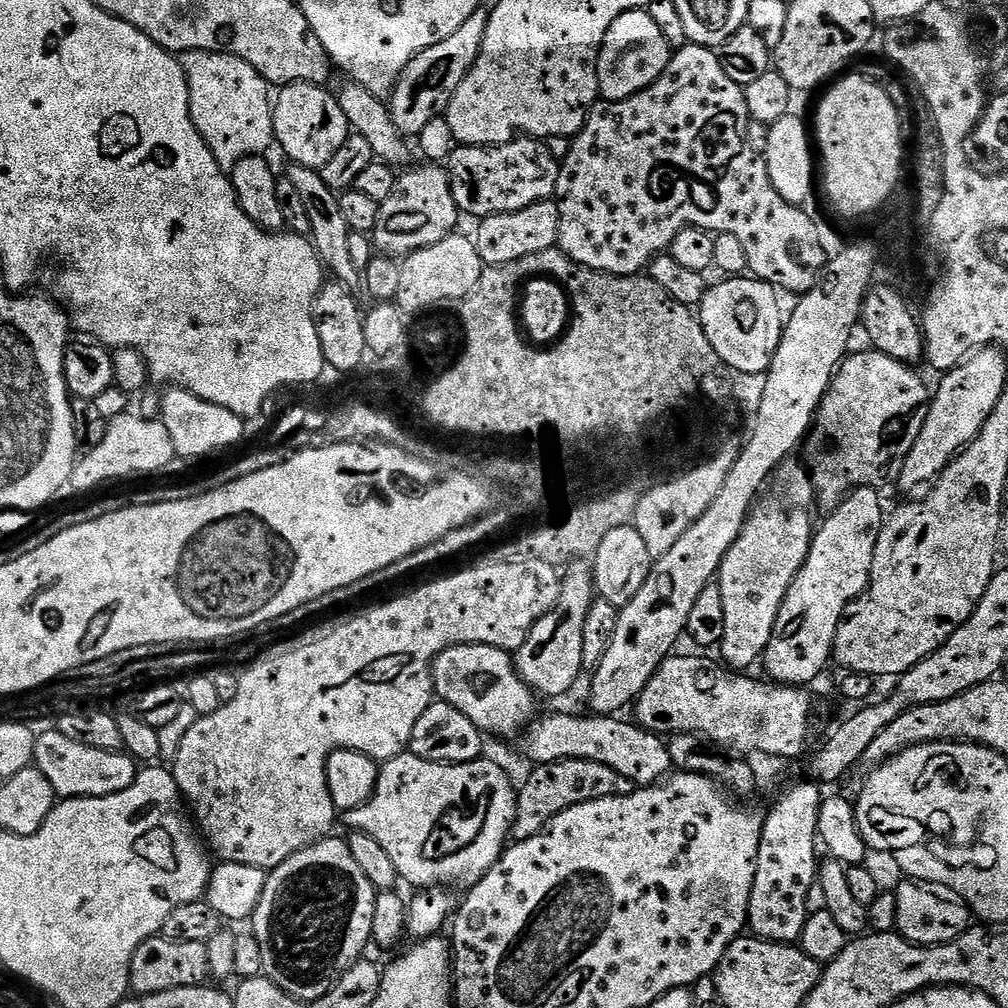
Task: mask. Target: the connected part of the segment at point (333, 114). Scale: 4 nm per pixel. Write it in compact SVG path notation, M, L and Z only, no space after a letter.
M290 84L275 93L272 121L276 131L275 143L293 164L320 169L334 158L342 142L350 135L346 114L338 106L335 95L327 87L318 84Z

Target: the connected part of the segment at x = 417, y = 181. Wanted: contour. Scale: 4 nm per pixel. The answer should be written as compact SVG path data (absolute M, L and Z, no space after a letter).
M440 166L424 167L428 168L409 167L401 171L396 177L396 185L390 198L386 198L386 202L380 204L378 222L370 234L377 253L393 258L403 258L412 252L417 252L419 248L434 246L434 242L442 242L442 238L451 236L457 231L456 223L462 220L462 213L457 210L452 197L447 171Z

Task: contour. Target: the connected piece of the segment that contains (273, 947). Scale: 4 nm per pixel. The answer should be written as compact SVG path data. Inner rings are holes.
M325 838L306 846L271 869L256 913L250 921L250 931L262 946L263 975L282 986L286 994L305 1002L322 998L322 994L330 991L338 977L365 955L364 947L369 947L372 939L378 889L372 885L370 878L366 878L366 874L362 874L358 862L354 862L347 839L332 839Z

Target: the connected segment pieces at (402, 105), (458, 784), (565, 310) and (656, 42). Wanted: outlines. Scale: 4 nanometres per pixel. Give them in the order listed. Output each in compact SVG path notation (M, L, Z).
M478 9L450 38L442 38L434 46L422 50L413 60L404 67L402 74L396 79L396 86L390 93L390 107L394 126L398 128L406 138L419 137L422 126L430 122L436 116L444 116L448 110L448 103L458 90L462 78L474 66L474 62L480 53L482 38L486 38L486 26L488 25L489 9Z
M405 754L383 761L379 770L374 794L362 806L343 813L342 824L344 820L345 829L370 834L379 842L403 883L413 884L416 890L452 884L471 886L500 861L516 817L517 789L494 761L481 758L465 764L435 764Z
M526 272L514 286L514 294L512 294L512 324L514 324L514 332L516 332L516 340L530 352L534 354L546 354L550 348L558 348L562 346L562 342L570 336L570 330L576 322L576 304L574 304L574 296L570 292L570 288L566 286L566 282L558 276L554 276L552 272Z
M648 11L627 12L614 18L614 22L610 22L610 30L606 30L606 38L602 42L596 63L599 99L621 100L646 90L646 86L653 84L662 70L666 70L673 51L672 44L666 42L666 34L662 34Z

